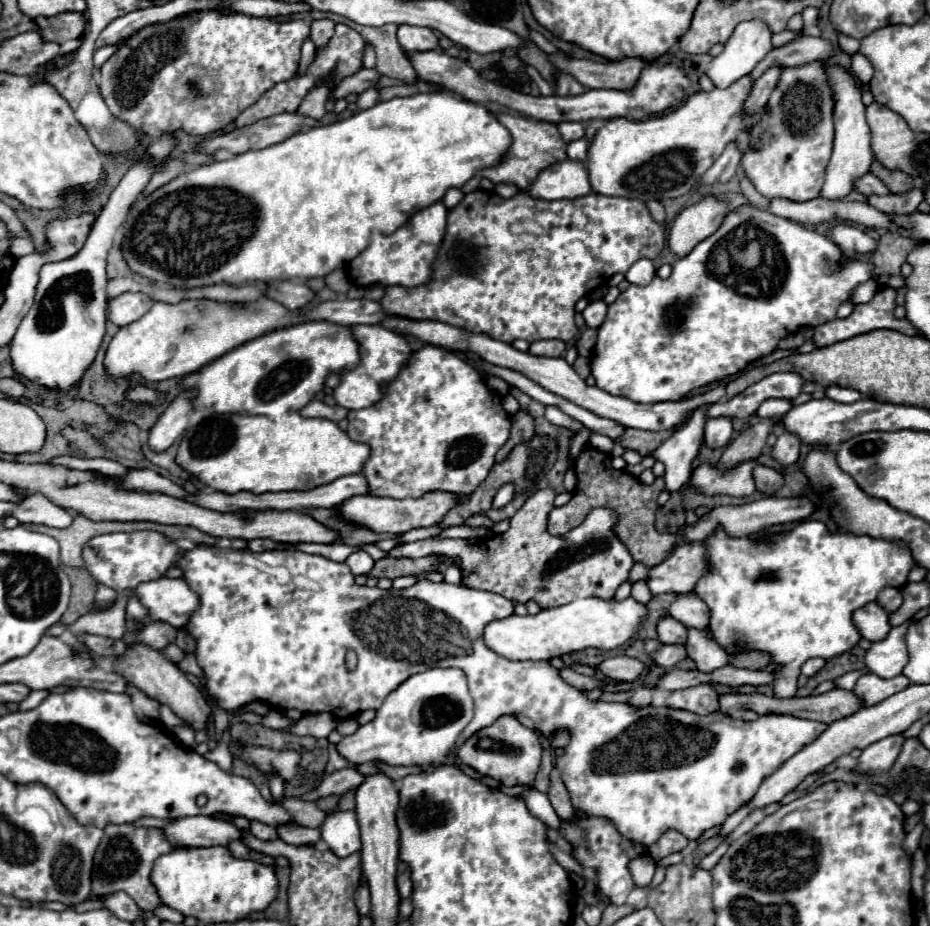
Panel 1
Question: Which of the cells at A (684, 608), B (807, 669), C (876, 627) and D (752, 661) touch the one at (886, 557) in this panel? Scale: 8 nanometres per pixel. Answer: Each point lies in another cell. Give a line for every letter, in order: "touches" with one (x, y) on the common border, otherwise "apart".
A: touches (707, 606)
B: touches (807, 659)
C: touches (854, 612)
D: touches (754, 650)

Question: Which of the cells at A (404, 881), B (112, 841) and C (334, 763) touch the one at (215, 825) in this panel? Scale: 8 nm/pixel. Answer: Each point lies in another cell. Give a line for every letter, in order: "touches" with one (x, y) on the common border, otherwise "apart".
A: apart
B: touches (169, 839)
C: apart

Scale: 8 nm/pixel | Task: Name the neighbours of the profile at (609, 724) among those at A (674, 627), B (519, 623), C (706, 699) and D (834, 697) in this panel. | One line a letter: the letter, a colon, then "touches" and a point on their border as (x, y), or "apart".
A: apart
B: touches (500, 654)
C: touches (691, 711)
D: touches (795, 716)

